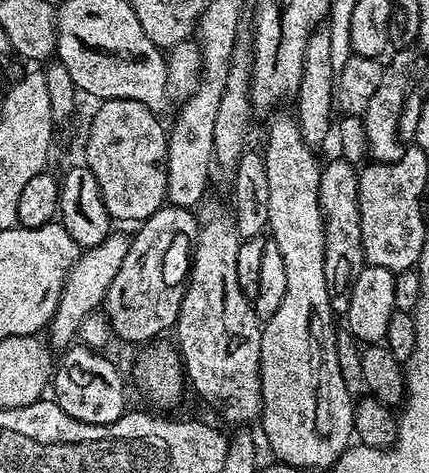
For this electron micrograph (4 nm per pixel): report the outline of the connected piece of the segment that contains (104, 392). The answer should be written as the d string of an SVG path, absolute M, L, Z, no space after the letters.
M74 343L57 359L52 373L52 397L68 415L80 419L82 423L107 425L116 423L127 412L126 385L122 373L102 353L89 349L86 345Z

